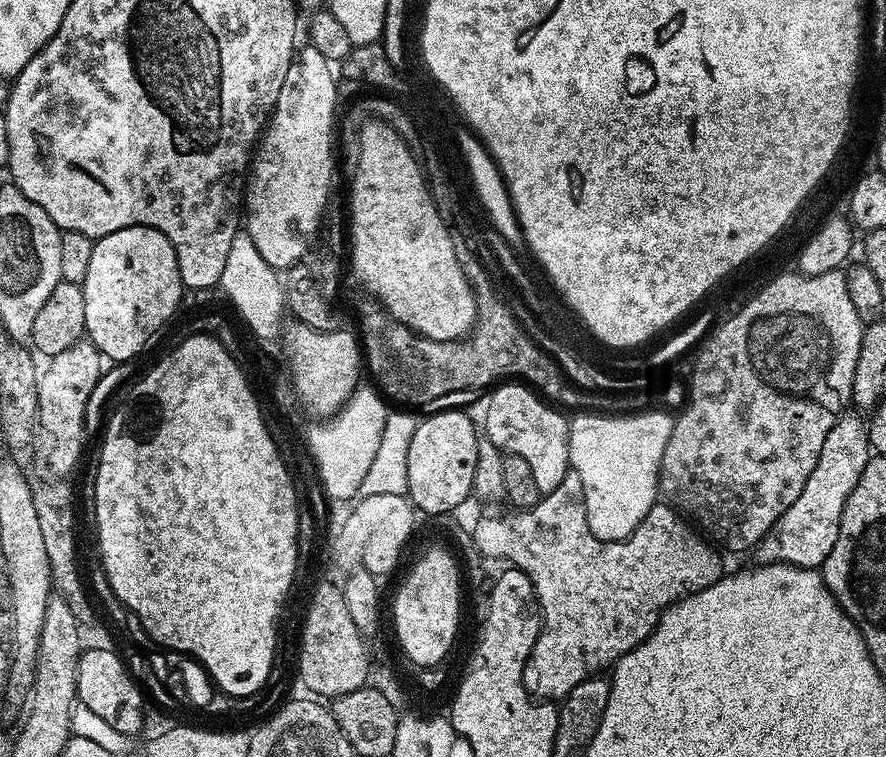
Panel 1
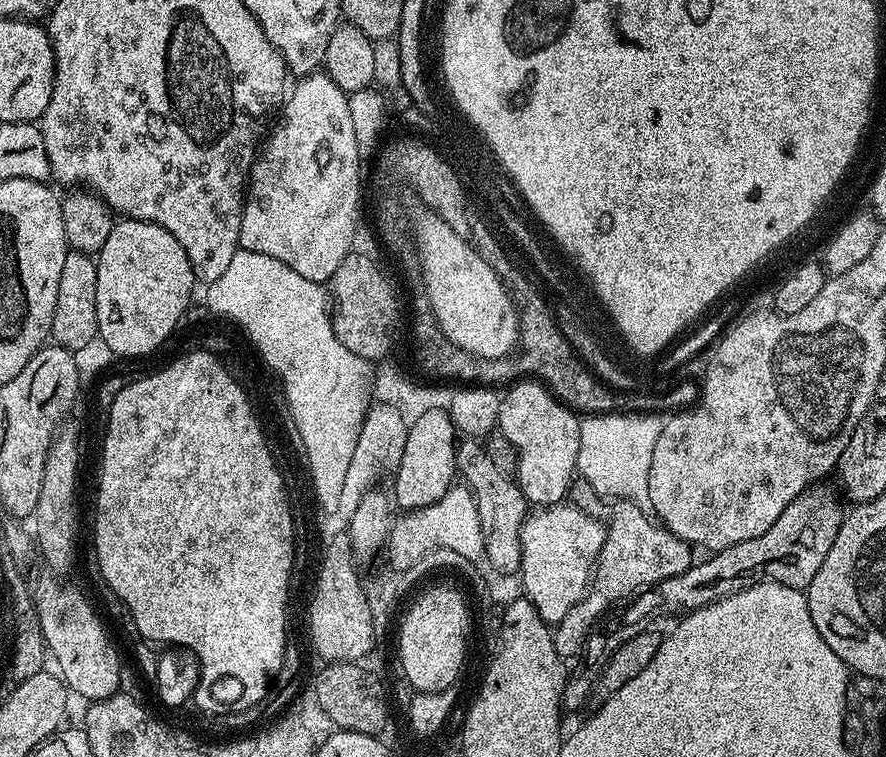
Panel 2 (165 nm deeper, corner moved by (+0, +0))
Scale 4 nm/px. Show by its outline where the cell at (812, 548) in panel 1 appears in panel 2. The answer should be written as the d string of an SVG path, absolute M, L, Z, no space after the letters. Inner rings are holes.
M809 486L802 494L798 494L798 498L794 498L794 502L790 502L790 506L782 510L778 522L774 522L774 526L770 526L766 534L758 534L758 538L746 538L746 542L738 542L720 552L712 552L709 560L704 560L701 564L700 561L693 563L682 574L666 578L662 583L641 591L627 605L629 608L625 610L621 620L614 621L605 632L593 631L586 641L588 657L585 658L584 665L573 676L571 673L565 679L563 707L567 711L569 708L576 712L584 703L589 703L592 687L596 685L600 670L611 658L613 650L641 632L647 625L644 623L659 612L673 612L676 618L683 618L689 612L697 612L715 600L733 596L743 588L755 584L781 584L807 590L810 582L814 582L814 574L818 574L818 566L826 562L830 546L834 546L834 538L842 519L835 494L828 488L820 487L824 486Z

